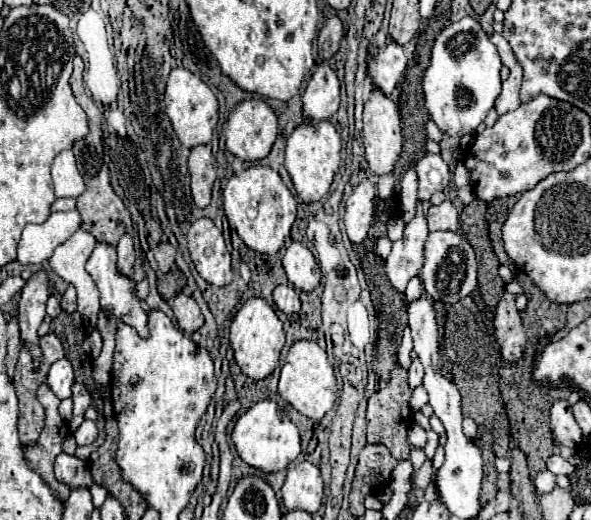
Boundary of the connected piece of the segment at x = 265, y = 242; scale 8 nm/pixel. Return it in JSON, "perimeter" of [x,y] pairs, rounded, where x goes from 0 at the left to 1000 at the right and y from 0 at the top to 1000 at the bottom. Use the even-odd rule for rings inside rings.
{"perimeter":[[[428,317],[384,348],[377,363],[377,398],[391,440],[401,444],[421,479],[438,487],[469,487],[479,475],[503,410],[503,387],[472,333],[445,317]]]}

